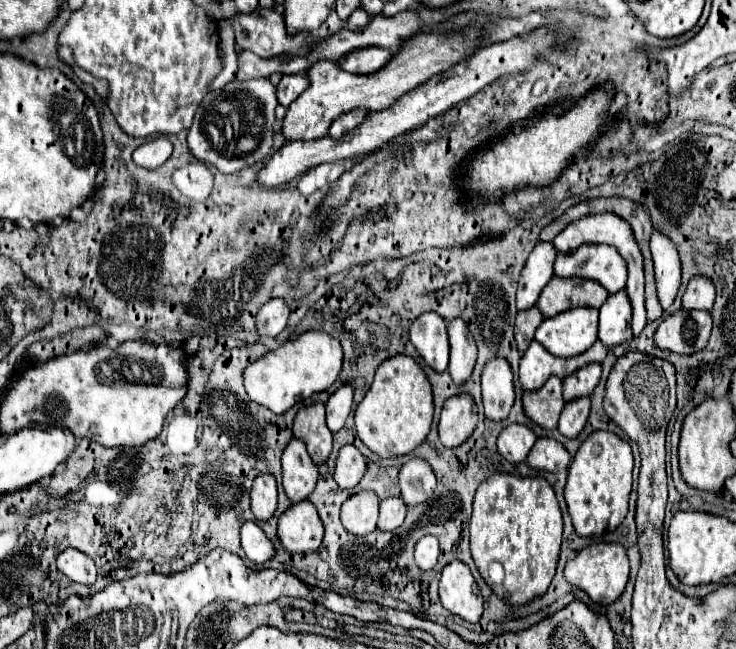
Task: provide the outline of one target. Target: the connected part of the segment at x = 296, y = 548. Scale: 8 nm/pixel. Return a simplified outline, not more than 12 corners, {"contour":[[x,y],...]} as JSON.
{"contour":[[309,501],[279,519],[279,539],[291,553],[323,541],[323,523]]}

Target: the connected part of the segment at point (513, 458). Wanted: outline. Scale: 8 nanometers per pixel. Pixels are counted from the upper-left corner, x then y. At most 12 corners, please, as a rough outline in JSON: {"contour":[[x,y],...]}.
{"contour":[[513,423],[501,431],[497,447],[509,463],[521,463],[537,437]]}

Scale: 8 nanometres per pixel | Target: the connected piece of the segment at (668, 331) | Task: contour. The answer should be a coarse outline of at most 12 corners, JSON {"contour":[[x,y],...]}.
{"contour":[[681,309],[659,325],[657,349],[693,355],[707,345],[711,313]]}

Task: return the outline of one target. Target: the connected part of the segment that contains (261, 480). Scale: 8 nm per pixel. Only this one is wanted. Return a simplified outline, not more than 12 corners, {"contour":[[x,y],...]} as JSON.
{"contour":[[255,477],[251,511],[257,521],[267,521],[277,509],[275,477]]}

